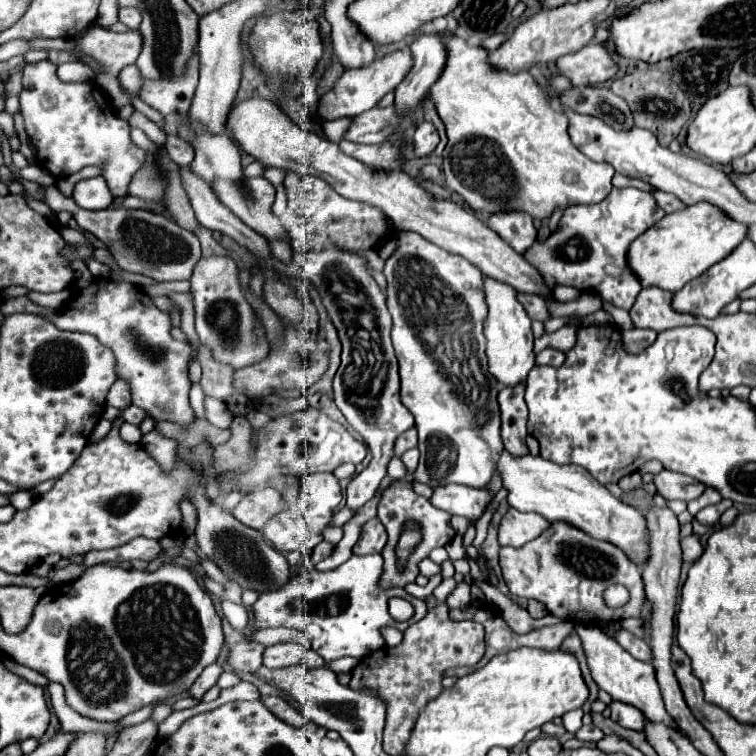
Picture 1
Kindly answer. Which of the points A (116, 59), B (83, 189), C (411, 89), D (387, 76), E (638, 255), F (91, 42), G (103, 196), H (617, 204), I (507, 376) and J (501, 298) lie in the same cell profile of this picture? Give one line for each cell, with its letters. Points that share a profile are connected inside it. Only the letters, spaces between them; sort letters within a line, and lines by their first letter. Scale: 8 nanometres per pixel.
A F
B G
C
D
E
H
I J

